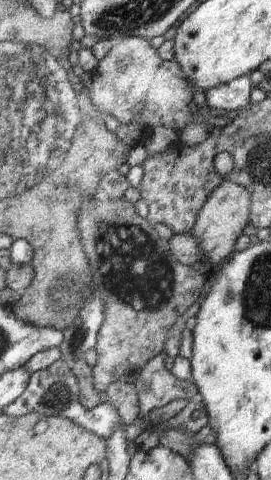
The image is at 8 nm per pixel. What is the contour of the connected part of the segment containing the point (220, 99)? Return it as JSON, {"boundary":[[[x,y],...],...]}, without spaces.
{"boundary":[[[244,75],[229,83],[208,89],[206,100],[215,114],[235,115],[238,110],[243,109],[248,102],[251,102],[250,91],[253,88],[249,75]]]}

